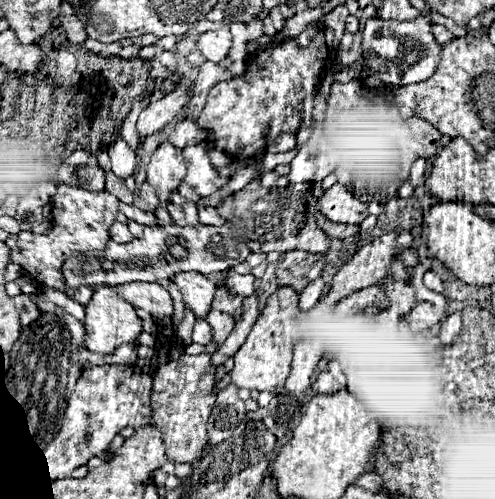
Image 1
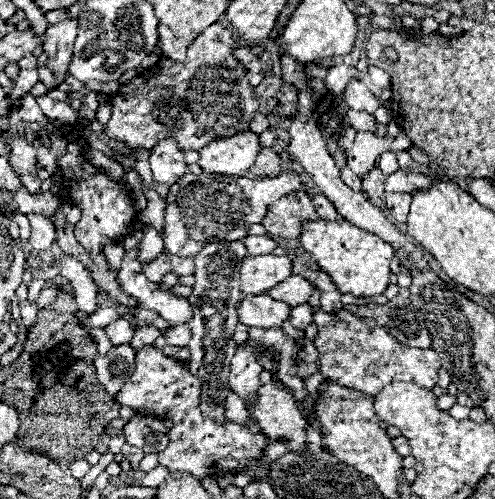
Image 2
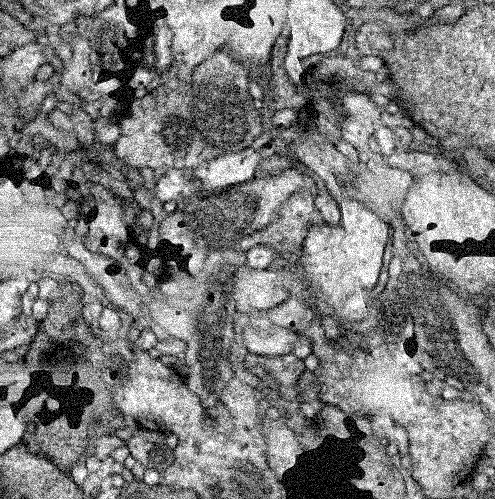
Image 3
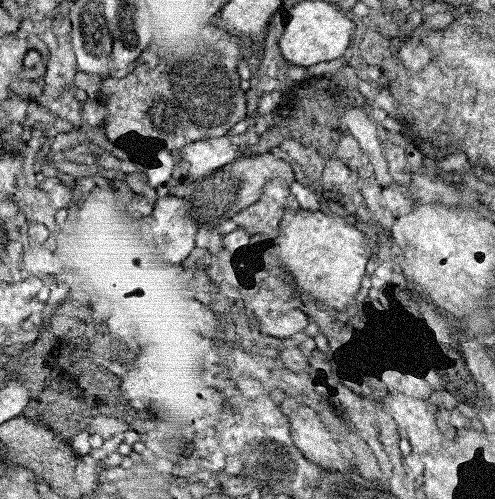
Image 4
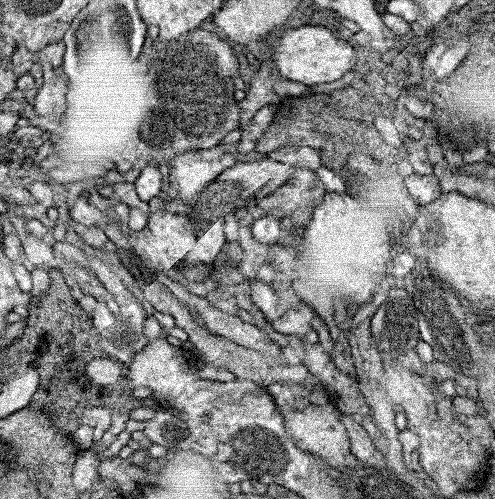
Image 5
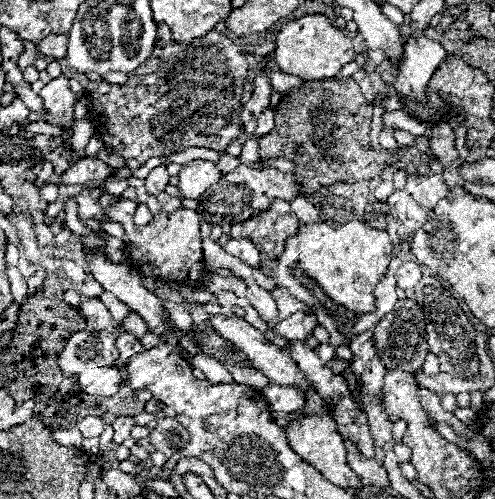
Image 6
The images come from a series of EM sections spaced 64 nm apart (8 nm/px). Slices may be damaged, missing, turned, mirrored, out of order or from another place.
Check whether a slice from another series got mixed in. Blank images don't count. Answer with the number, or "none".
none

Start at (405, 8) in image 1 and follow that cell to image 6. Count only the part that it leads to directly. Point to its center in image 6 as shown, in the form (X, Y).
(60, 100)

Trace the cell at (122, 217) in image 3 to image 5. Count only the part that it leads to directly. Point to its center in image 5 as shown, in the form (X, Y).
(86, 214)

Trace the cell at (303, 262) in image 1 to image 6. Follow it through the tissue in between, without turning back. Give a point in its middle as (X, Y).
(270, 230)

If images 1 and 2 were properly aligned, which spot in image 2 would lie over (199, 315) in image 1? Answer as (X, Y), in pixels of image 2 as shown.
(277, 313)

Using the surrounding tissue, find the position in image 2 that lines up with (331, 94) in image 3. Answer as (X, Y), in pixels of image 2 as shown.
(342, 112)

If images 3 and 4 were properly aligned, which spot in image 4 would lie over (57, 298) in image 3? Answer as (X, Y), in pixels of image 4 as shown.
(68, 300)

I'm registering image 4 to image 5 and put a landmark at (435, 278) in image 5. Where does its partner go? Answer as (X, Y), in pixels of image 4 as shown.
(411, 292)

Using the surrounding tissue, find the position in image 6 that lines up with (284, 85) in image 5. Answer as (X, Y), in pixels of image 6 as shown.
(286, 82)

